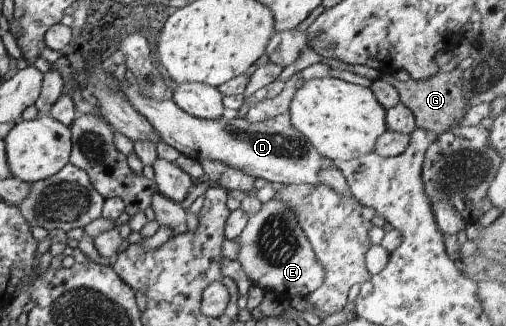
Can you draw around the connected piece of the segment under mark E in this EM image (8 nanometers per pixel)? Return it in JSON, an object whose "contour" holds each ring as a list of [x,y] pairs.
{"contour":[[[272,198],[264,203],[260,211],[249,218],[236,240],[240,245],[237,260],[253,285],[290,298],[306,297],[322,287],[326,279],[326,271],[308,243],[306,233],[298,225],[294,211],[280,199]]]}

